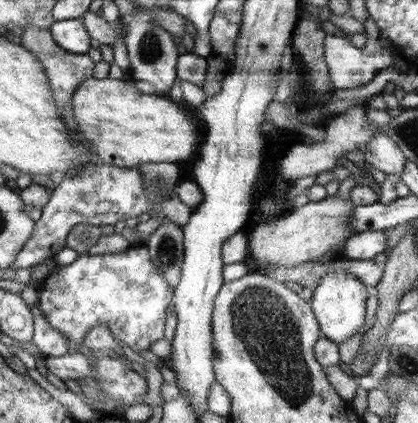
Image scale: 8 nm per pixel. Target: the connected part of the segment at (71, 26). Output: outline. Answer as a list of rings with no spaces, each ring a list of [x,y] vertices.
[[[83,18],[55,21],[50,27],[54,40],[67,51],[89,53],[91,37]]]

